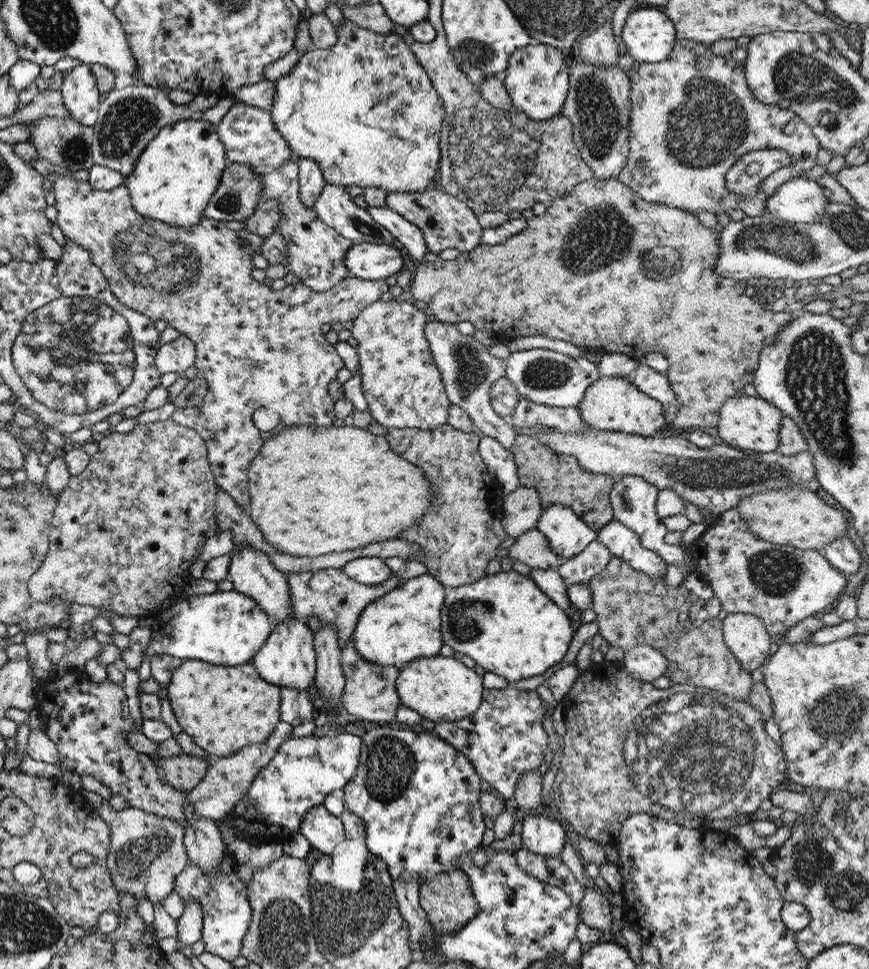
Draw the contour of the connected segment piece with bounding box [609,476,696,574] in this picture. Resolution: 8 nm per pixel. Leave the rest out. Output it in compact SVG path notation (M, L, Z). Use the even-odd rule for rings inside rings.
M621 476L616 479L609 492L609 502L612 508L612 516L614 520L619 521L623 526L627 526L629 530L633 530L638 536L640 545L647 550L653 550L661 557L667 565L679 566L688 574L696 572L690 555L683 551L679 544L669 545L663 543L663 536L667 533L667 529L655 511L655 498L658 490L651 484L645 483L643 478L639 476Z

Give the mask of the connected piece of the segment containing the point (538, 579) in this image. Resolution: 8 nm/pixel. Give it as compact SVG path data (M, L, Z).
M531 568L529 570L529 578L541 589L541 592L551 599L567 614L569 622L571 622L571 628L573 628L573 634L587 618L579 614L579 611L575 607L571 607L569 599L567 599L566 584L561 580L556 570Z

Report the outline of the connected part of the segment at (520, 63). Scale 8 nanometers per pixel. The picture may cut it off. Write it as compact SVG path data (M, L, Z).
M527 44L517 48L507 58L507 68L501 78L512 105L533 120L549 120L560 114L568 89L568 66L561 51L547 44Z

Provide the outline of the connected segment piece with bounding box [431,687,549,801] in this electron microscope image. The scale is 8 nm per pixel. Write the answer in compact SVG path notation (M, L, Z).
M485 688L479 706L472 714L454 722L437 722L431 733L467 756L477 774L505 801L514 793L517 778L523 772L537 770L544 762L543 752L548 747L548 739L543 719L549 717L548 708L534 690Z

